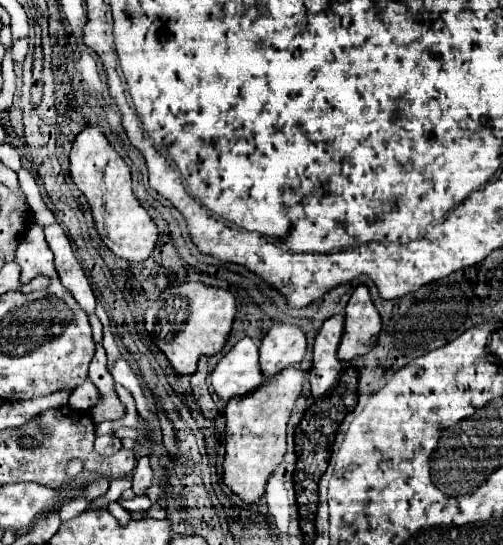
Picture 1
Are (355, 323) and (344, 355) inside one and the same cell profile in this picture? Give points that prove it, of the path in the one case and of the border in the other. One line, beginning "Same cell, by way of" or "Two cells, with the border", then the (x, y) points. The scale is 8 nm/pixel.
Same cell, by way of (353, 339)

